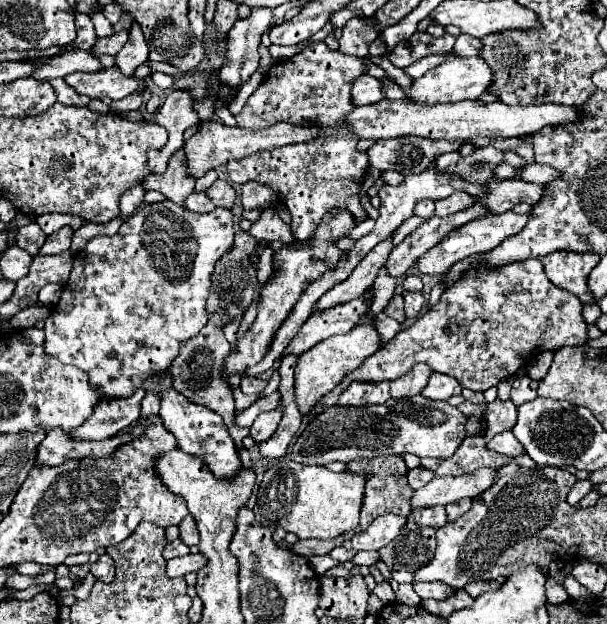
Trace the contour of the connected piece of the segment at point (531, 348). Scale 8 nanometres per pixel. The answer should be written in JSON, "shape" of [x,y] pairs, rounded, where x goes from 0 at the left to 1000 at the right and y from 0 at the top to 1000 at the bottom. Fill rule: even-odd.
{"shape":[[[888,415],[835,421],[819,431],[779,425],[730,466],[717,492],[657,530],[651,543],[628,553],[624,563],[605,572],[565,614],[532,633],[509,665],[519,668],[539,652],[555,649],[558,633],[578,611],[651,611],[677,595],[684,582],[700,582],[717,598],[750,604],[759,620],[802,627],[822,611],[845,604],[885,566],[964,553],[970,546],[970,524],[957,498],[960,486],[954,486],[947,473],[914,460],[898,444]]]}

